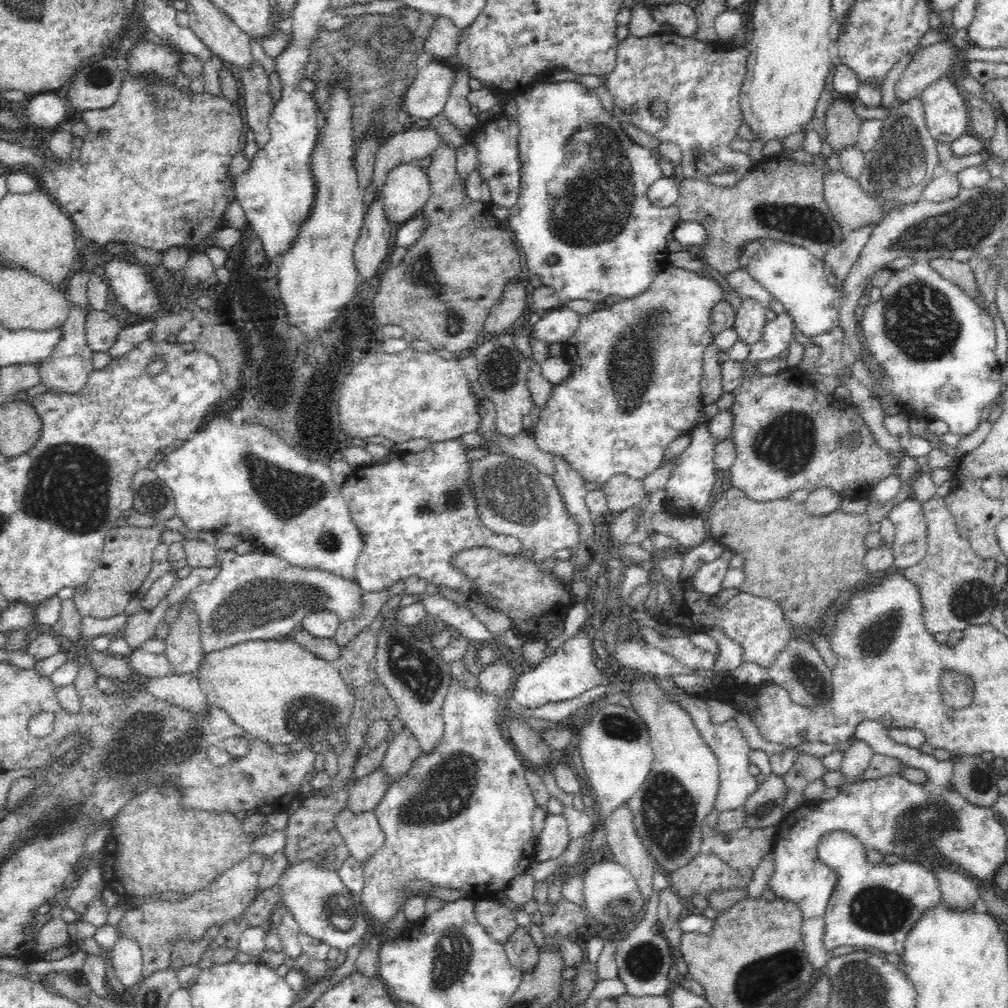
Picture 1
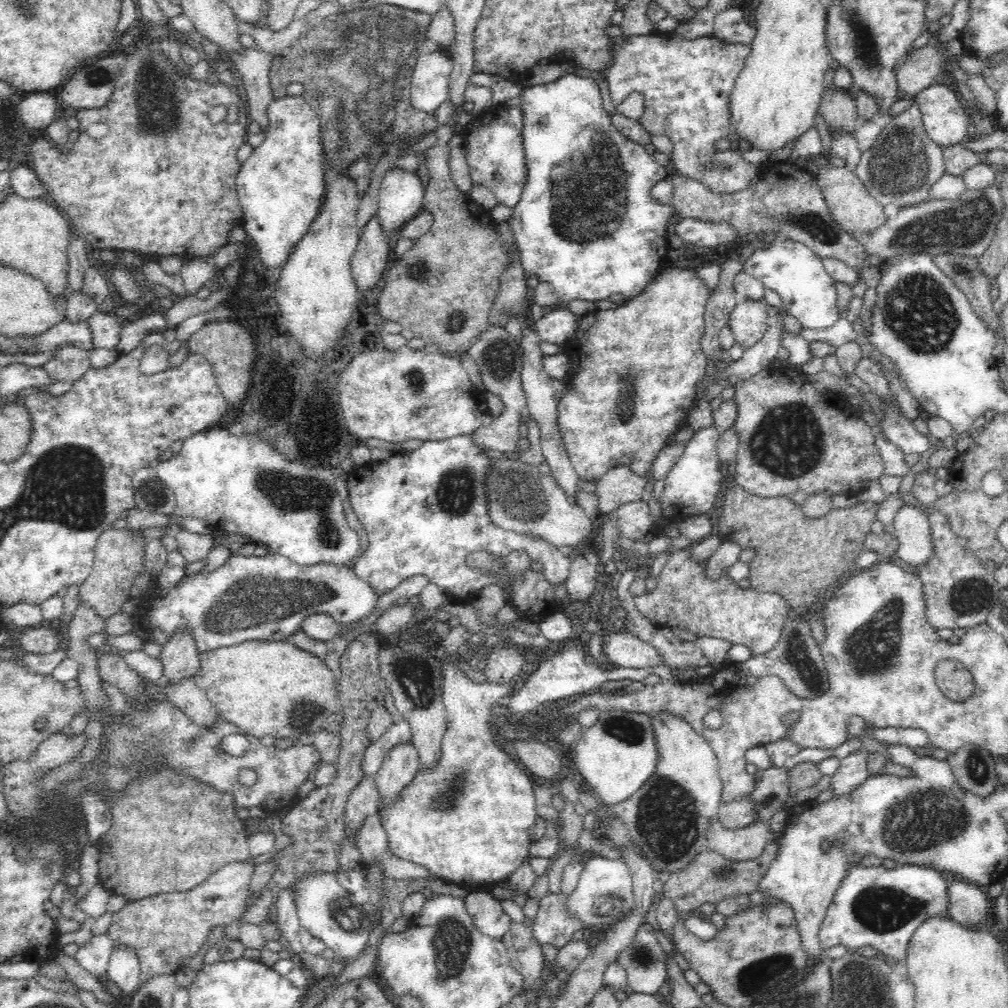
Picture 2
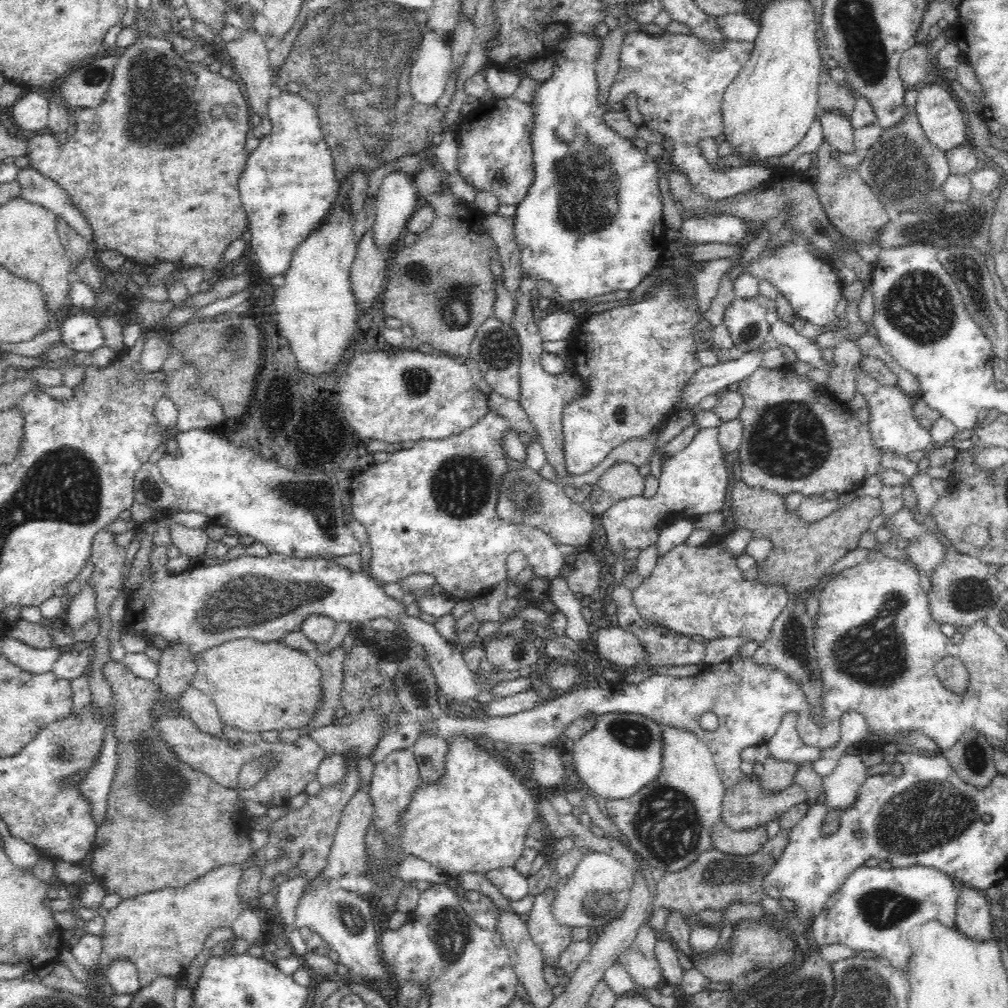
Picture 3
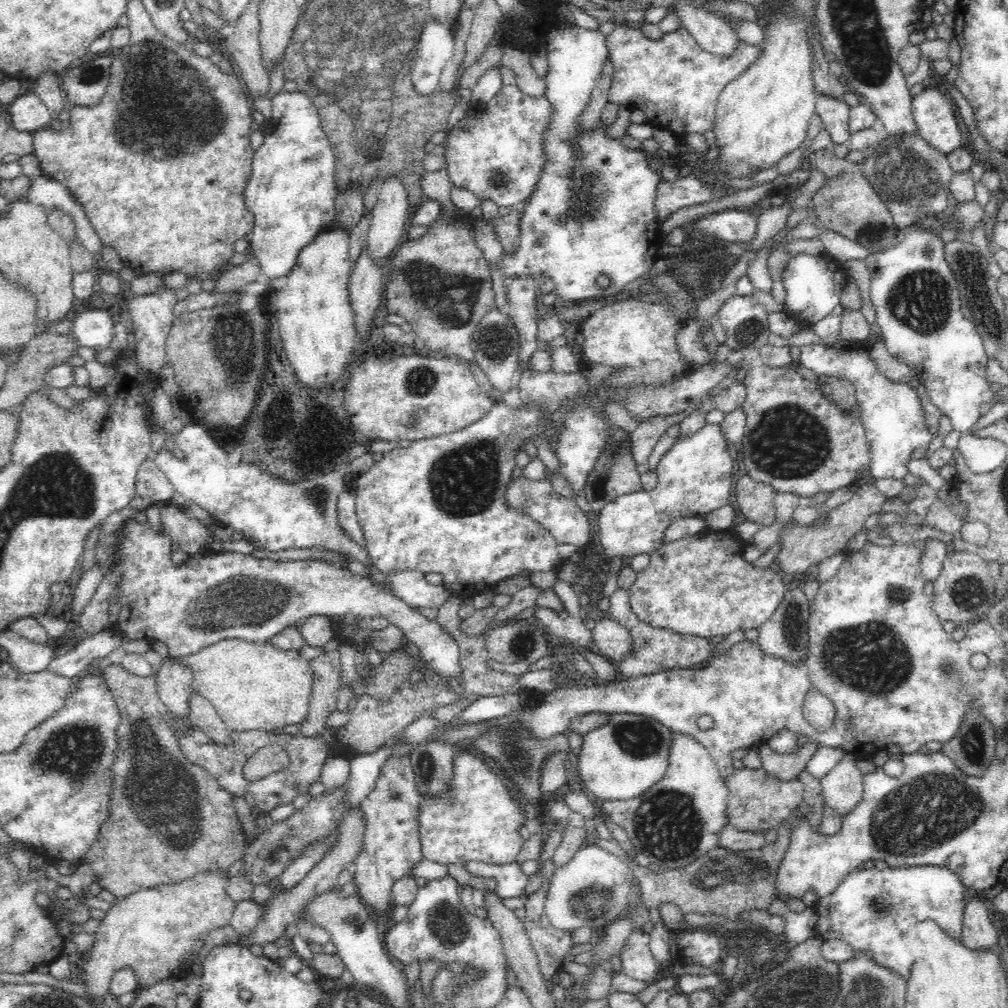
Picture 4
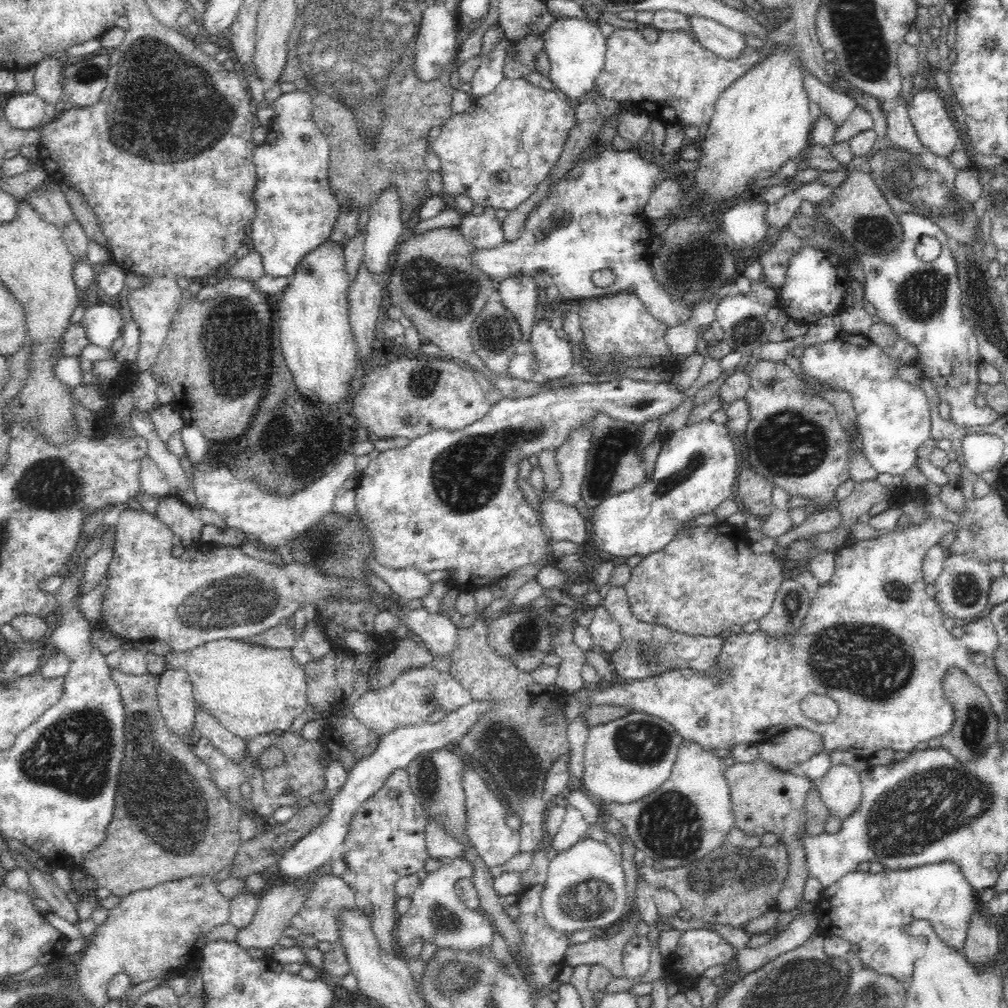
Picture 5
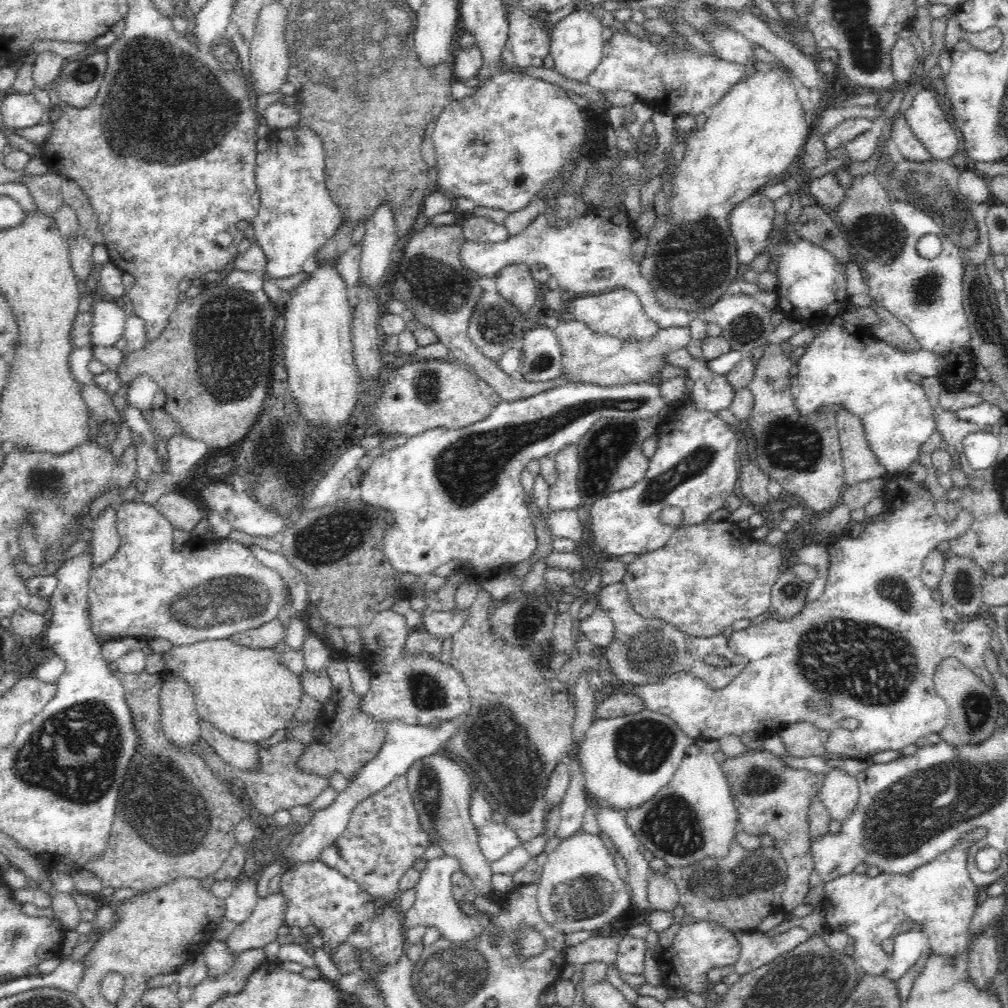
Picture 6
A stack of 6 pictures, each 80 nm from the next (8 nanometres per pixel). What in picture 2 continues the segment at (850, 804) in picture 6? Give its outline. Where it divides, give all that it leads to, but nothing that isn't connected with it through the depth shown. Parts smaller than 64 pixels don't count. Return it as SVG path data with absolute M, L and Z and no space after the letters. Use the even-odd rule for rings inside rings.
M864 748L839 760L838 770L832 775L830 786L833 788L834 797L852 792L864 780L871 776L868 773L866 756L868 751Z

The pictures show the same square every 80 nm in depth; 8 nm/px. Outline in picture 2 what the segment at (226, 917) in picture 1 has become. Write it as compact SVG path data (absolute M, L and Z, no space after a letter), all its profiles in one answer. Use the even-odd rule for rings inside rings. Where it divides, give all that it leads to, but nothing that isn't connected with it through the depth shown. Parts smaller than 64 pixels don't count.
M252 858L246 862L226 864L193 890L129 900L122 910L113 914L107 934L115 949L135 951L141 965L141 984L156 975L176 973L182 968L182 960L196 956L215 927L224 928L242 918L249 906L255 866Z

